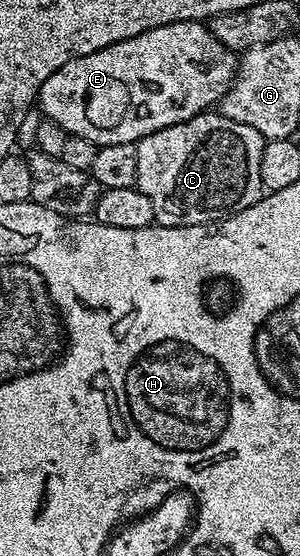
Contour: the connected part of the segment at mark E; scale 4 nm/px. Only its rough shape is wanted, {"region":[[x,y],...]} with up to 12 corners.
{"region":[[177,21],[64,63],[41,116],[101,147],[217,106],[235,50]]}

